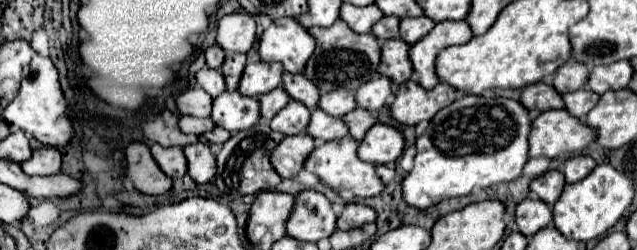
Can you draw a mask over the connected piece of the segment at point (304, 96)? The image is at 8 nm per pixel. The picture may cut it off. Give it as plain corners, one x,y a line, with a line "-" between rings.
283,73
283,87
291,95
291,99
303,103
305,107
309,107
309,109
317,109
319,107
321,93
315,87
315,83
311,83
311,79
307,79
305,75

